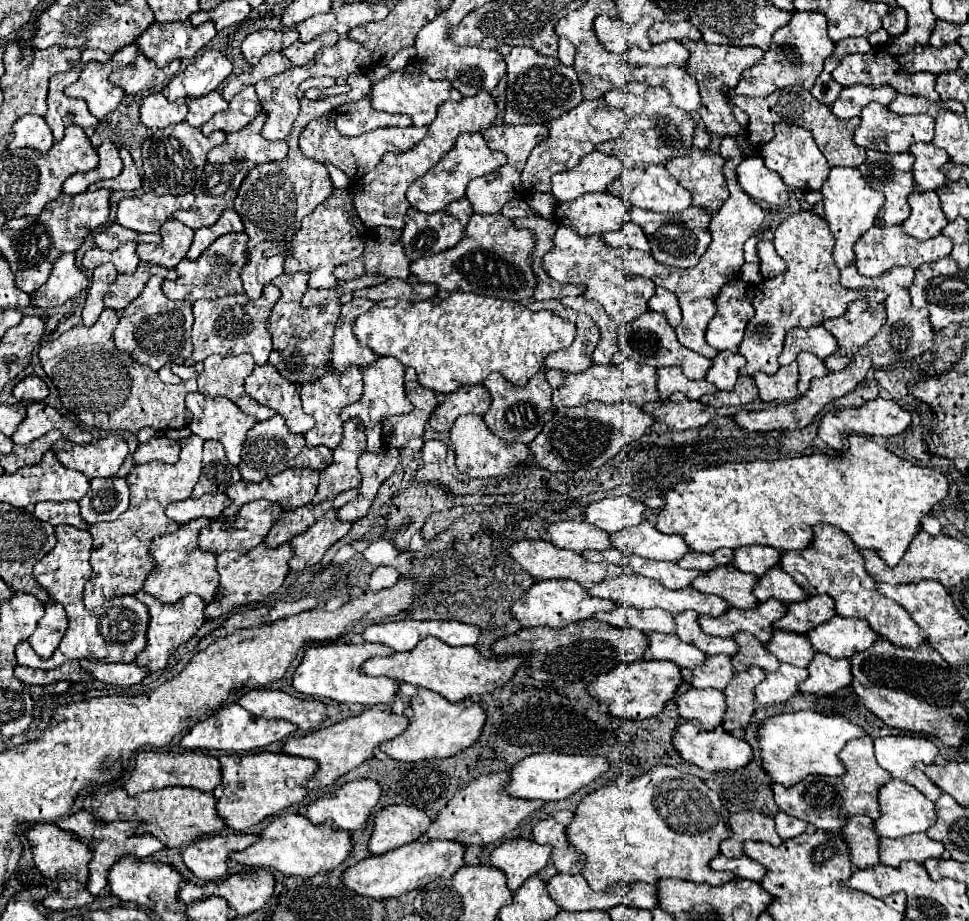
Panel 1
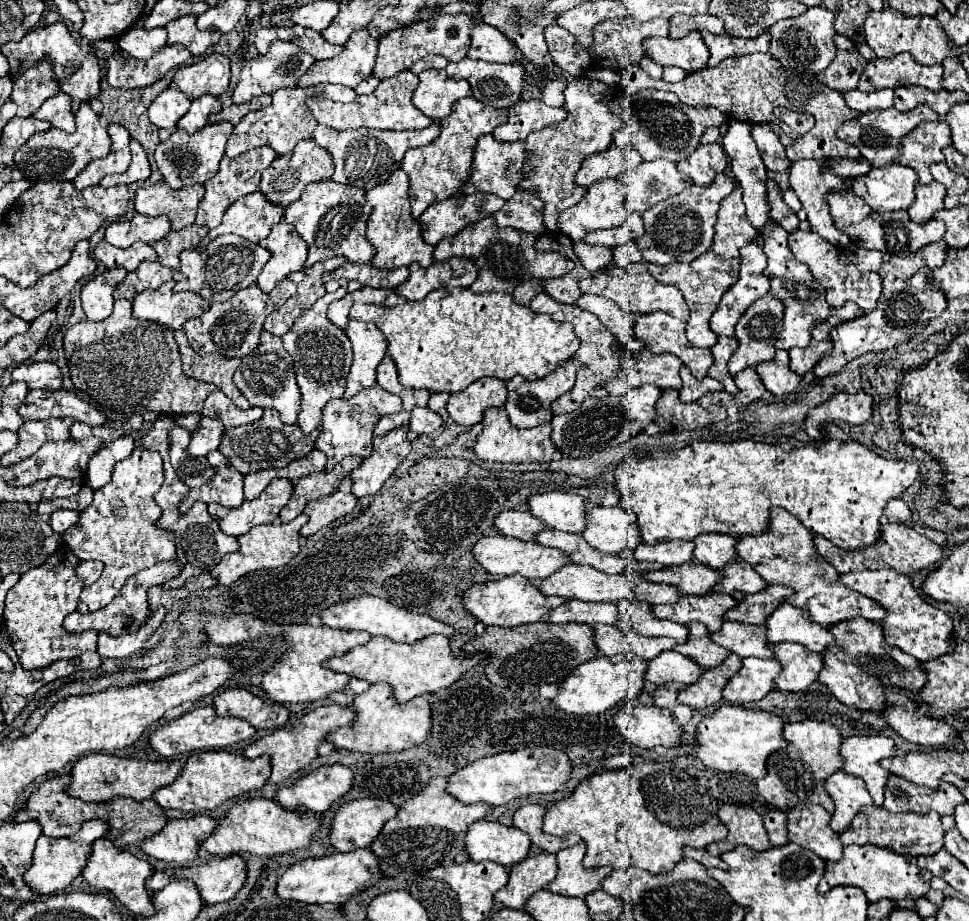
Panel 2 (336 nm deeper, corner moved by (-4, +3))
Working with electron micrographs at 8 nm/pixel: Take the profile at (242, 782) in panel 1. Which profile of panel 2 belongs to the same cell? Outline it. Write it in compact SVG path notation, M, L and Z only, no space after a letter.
M203 751L189 757L183 773L167 787L161 787L153 799L165 809L179 809L183 813L211 811L233 797L243 797L255 789L261 789L271 775L271 757L263 755L247 759L227 751Z

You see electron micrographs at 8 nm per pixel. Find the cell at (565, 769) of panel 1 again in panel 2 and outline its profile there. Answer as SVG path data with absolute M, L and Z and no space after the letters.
M529 747L529 749L497 753L497 755L489 755L489 757L473 761L471 765L447 777L449 781L447 791L467 805L483 801L483 803L497 807L513 799L519 799L523 795L559 791L569 781L571 771L573 771L573 765L563 751L553 749L553 747L551 749L549 747Z

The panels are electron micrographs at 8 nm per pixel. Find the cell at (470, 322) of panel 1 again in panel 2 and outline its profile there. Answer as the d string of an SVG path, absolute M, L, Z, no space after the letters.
M465 287L437 289L429 293L423 301L405 301L397 307L375 307L367 303L355 303L351 307L351 319L375 323L381 333L389 339L389 355L393 357L399 381L411 389L429 391L463 391L469 383L481 377L497 377L509 381L515 375L523 375L531 381L545 377L561 361L569 359L579 349L579 337L575 337L573 325L567 321L553 321L549 315L533 313L529 307L519 305L505 293L475 295Z

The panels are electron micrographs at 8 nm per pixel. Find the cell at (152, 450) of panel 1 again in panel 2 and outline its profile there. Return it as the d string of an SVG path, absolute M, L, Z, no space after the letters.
M201 417L199 419L199 429L191 435L189 443L189 453L193 457L203 457L209 451L217 449L221 443L221 433L223 433L223 423L211 417Z

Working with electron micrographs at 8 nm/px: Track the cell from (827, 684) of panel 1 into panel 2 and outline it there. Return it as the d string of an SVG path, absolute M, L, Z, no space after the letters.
M777 643L771 649L783 665L781 675L775 679L777 689L803 691L817 681L819 669L823 669L823 657L819 653L811 653L799 643Z

